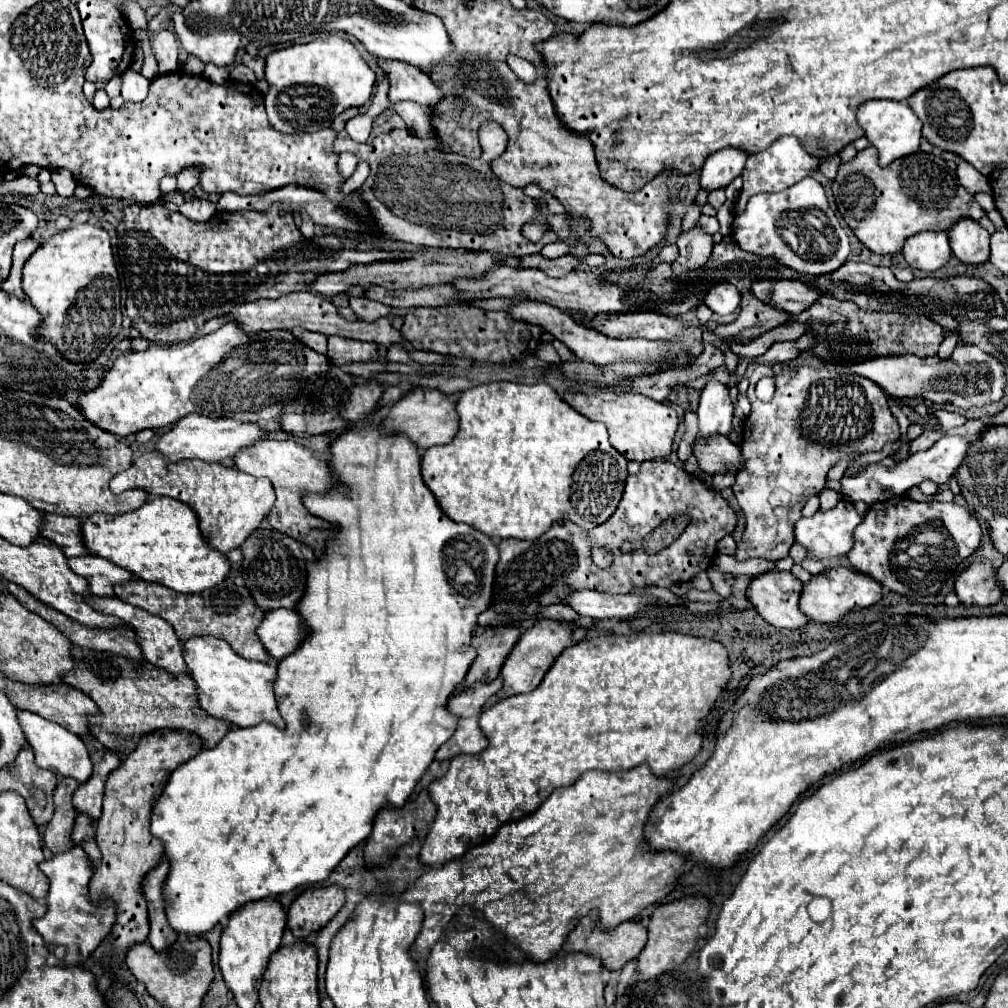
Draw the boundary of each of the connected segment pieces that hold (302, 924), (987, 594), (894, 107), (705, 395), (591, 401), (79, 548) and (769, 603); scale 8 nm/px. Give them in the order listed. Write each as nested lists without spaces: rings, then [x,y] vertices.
[[[339,886],[309,888],[287,910],[287,926],[295,938],[311,938],[317,934],[343,906],[345,894]]]
[[[989,560],[973,562],[955,580],[955,594],[961,604],[973,608],[989,608],[999,602],[1003,590],[997,586],[995,570]]]
[[[867,100],[857,110],[857,120],[861,128],[865,130],[865,136],[869,142],[879,150],[879,164],[887,166],[897,158],[909,156],[919,150],[921,142],[921,120],[915,116],[915,112],[905,104],[897,100]]]
[[[709,380],[701,392],[699,408],[699,438],[711,438],[715,434],[727,436],[731,432],[733,406],[729,400],[729,388],[717,380]]]
[[[577,392],[577,394],[565,394],[563,400],[569,402],[585,418],[593,422],[603,422],[609,430],[613,448],[621,452],[627,460],[635,462],[645,462],[651,458],[661,460],[671,454],[671,440],[679,426],[679,418],[673,406],[651,400],[643,394],[613,394],[613,392],[603,392],[595,396]]]
[[[45,514],[43,520],[43,536],[53,540],[69,558],[89,554],[89,548],[83,540],[83,524],[79,518],[73,516],[59,516],[59,514]]]
[[[771,570],[753,578],[747,588],[747,598],[765,622],[777,628],[799,630],[809,622],[799,608],[801,588],[801,580],[797,580],[791,572]]]

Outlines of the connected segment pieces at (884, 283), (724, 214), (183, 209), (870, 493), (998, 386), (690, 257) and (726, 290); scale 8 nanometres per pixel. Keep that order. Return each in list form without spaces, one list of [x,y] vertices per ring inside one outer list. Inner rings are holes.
[[[845,262],[837,272],[829,272],[825,276],[801,276],[801,282],[809,284],[809,288],[819,288],[821,294],[833,296],[837,300],[855,302],[859,308],[867,312],[901,312],[901,314],[949,314],[963,316],[969,320],[987,320],[993,316],[1003,316],[1003,304],[995,290],[979,280],[979,278],[913,278],[911,282],[899,282],[891,268],[871,266],[861,262]]]
[[[723,204],[723,206],[717,208],[717,220],[719,220],[719,224],[721,224],[719,232],[721,232],[723,236],[729,234],[729,232],[731,232],[731,222],[733,222],[733,208],[731,208],[731,204]]]
[[[195,198],[195,200],[189,200],[189,202],[181,204],[179,206],[179,212],[185,218],[193,220],[193,222],[205,222],[205,220],[209,220],[215,214],[215,204],[213,202],[207,202],[207,200]]]
[[[941,436],[929,450],[925,452],[915,452],[911,454],[905,462],[895,464],[893,468],[883,468],[881,464],[869,464],[867,468],[863,468],[855,478],[845,474],[841,480],[843,486],[843,496],[847,500],[863,500],[867,504],[875,504],[875,502],[883,502],[889,500],[893,496],[901,496],[905,494],[911,486],[919,486],[923,480],[933,480],[937,486],[945,484],[949,480],[949,476],[961,466],[961,462],[965,460],[965,456],[969,454],[969,444],[971,440],[965,436]]]
[[[961,344],[951,354],[951,360],[939,360],[937,356],[931,358],[917,358],[917,356],[887,356],[887,358],[873,358],[861,364],[849,366],[855,374],[865,376],[879,384],[887,396],[891,398],[913,398],[923,396],[929,402],[937,404],[953,404],[957,408],[975,408],[999,402],[1003,398],[1003,390],[1007,384],[1005,364],[999,362],[993,354],[983,352],[979,346]]]
[[[695,226],[687,232],[681,232],[681,236],[677,238],[677,246],[679,258],[673,264],[673,272],[679,274],[685,270],[699,268],[709,260],[709,254],[713,250],[713,238],[711,234],[703,232],[701,226]]]
[[[723,282],[723,284],[717,284],[715,288],[711,288],[707,294],[705,294],[705,304],[721,314],[721,316],[727,316],[731,314],[741,302],[741,292],[729,284],[729,282]]]

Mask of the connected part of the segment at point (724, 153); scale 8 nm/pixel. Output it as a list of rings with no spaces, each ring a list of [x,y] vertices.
[[[733,146],[711,154],[701,170],[701,186],[707,190],[725,188],[735,176],[743,172],[745,160],[747,160],[747,152]]]

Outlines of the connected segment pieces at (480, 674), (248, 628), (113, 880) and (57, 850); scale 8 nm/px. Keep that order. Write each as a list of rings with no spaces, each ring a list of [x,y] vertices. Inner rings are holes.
[[[519,626],[507,628],[487,628],[483,634],[473,636],[473,648],[477,650],[477,658],[469,666],[465,682],[455,688],[453,696],[471,690],[475,682],[491,682],[499,676],[505,656],[511,652],[515,642],[519,640]]]
[[[133,578],[133,580],[117,586],[115,594],[117,594],[117,598],[125,600],[127,604],[139,606],[139,608],[167,620],[175,628],[177,636],[183,642],[193,636],[215,636],[215,638],[229,642],[231,648],[247,660],[279,664],[279,660],[269,656],[269,652],[257,638],[255,630],[261,624],[261,620],[265,618],[265,612],[261,608],[257,608],[257,604],[253,604],[253,596],[249,596],[249,590],[245,586],[235,586],[233,582],[223,582],[201,594],[181,594],[163,584]]]
[[[153,732],[145,736],[145,740],[139,740],[137,748],[121,762],[119,768],[109,774],[109,780],[105,784],[103,812],[97,820],[95,834],[103,858],[89,882],[89,894],[95,906],[105,900],[111,900],[115,904],[117,922],[111,934],[107,936],[115,964],[123,960],[123,956],[133,944],[143,944],[149,936],[147,900],[143,898],[141,882],[147,872],[151,872],[159,864],[163,856],[161,840],[157,840],[149,832],[151,808],[161,796],[171,772],[185,764],[189,758],[193,758],[201,748],[201,740],[187,732]]]
[[[61,778],[53,792],[55,814],[43,830],[43,842],[53,854],[61,854],[73,848],[71,830],[73,830],[73,820],[75,820],[75,808],[71,804],[71,796],[77,786],[79,786],[77,780]]]

